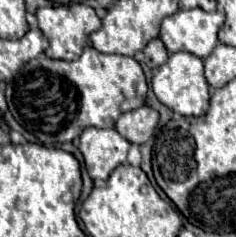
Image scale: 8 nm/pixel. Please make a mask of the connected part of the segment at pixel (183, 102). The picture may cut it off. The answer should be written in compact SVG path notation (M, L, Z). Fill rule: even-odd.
M172 53L170 59L154 71L152 89L154 89L156 97L166 107L170 107L174 113L198 117L198 115L204 115L208 111L210 89L208 89L208 83L204 79L202 59L196 57L196 55L192 55L192 53Z

